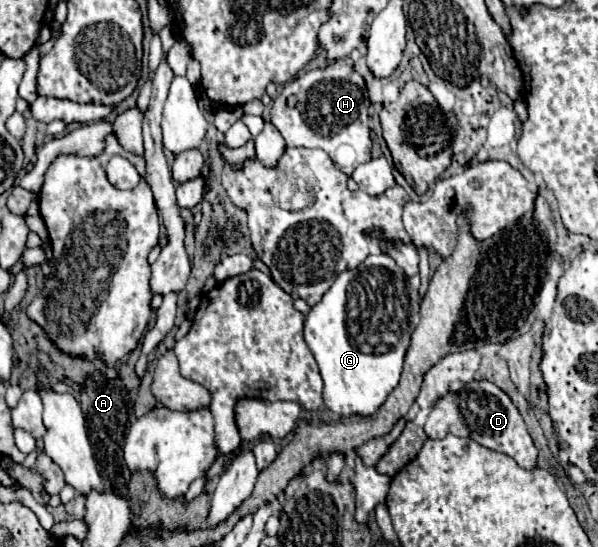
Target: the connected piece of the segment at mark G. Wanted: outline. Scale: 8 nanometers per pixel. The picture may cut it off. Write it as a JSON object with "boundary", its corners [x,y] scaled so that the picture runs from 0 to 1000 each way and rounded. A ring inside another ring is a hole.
{"boundary":[[[647,464],[614,468],[597,494],[564,505],[557,523],[520,563],[510,581],[510,625],[527,651],[540,691],[540,731],[550,750],[567,761],[620,761],[627,757],[654,713],[667,702],[674,654],[684,636],[687,611],[701,589],[701,545],[681,527],[681,505]]]}

